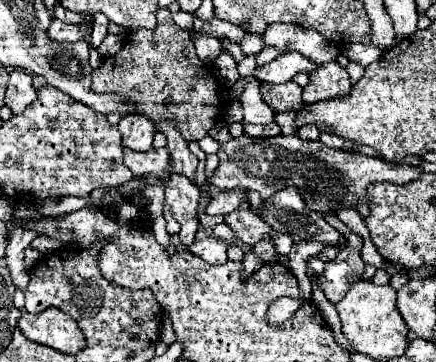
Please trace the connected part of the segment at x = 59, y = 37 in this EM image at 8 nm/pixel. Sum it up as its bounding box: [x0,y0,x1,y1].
[48,20,90,42]

